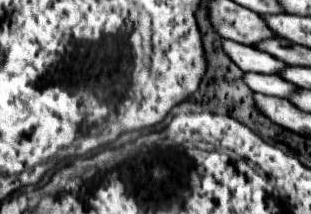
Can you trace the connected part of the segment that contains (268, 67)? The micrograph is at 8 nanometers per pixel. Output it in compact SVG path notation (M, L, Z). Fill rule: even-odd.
M223 40L223 50L229 54L229 58L245 72L255 72L255 74L281 74L287 64L283 64L281 60L277 60L275 56L251 48L251 46L243 46L243 44L235 44L231 40Z

